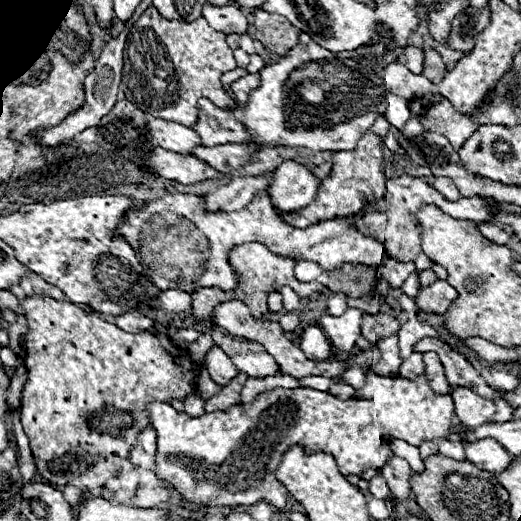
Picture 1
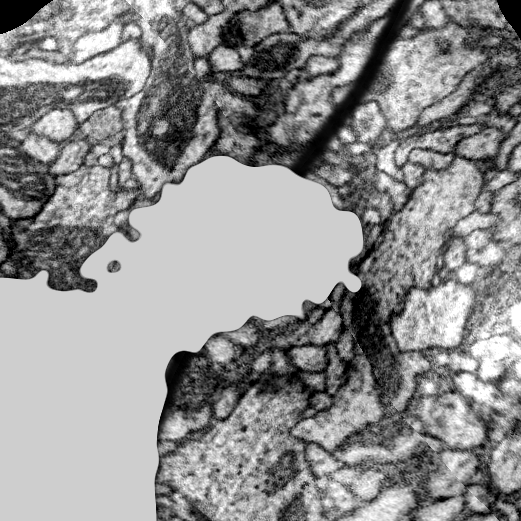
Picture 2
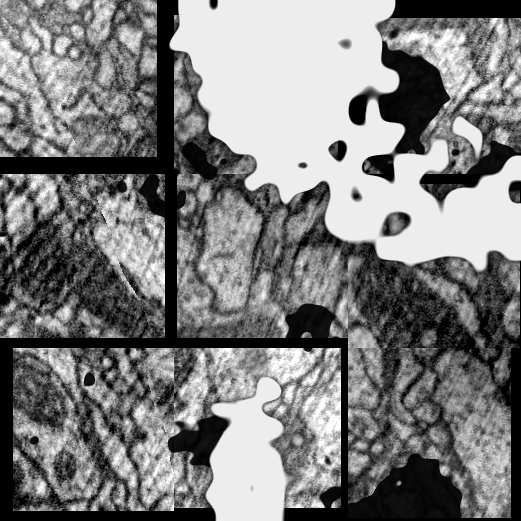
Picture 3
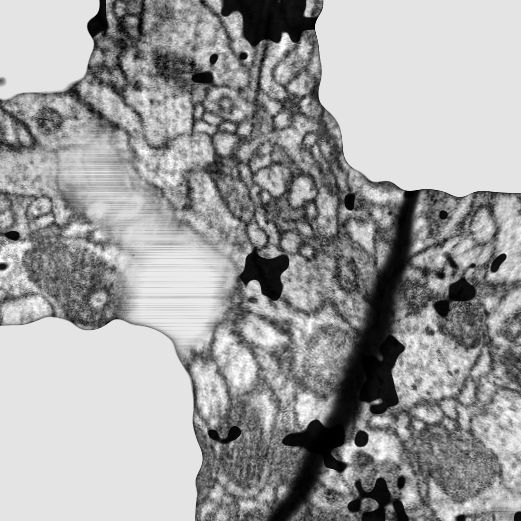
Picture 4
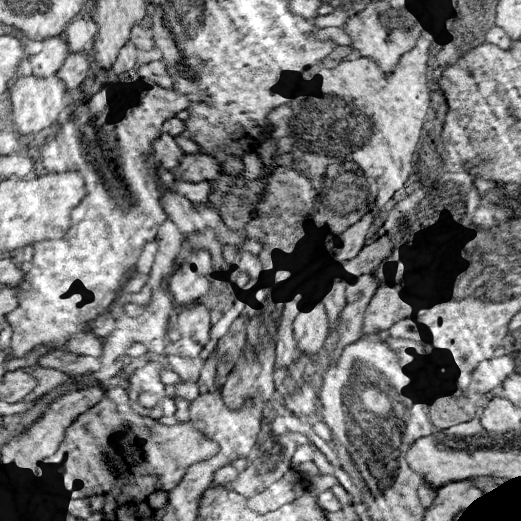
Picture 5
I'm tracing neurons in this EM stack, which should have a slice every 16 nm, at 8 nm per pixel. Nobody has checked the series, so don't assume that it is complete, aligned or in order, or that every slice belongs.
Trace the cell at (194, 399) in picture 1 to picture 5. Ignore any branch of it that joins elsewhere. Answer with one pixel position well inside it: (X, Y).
(174, 126)

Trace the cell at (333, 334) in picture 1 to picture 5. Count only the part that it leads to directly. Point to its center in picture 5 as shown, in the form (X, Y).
(197, 322)

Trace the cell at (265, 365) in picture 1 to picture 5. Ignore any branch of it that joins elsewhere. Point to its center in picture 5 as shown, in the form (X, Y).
(197, 193)

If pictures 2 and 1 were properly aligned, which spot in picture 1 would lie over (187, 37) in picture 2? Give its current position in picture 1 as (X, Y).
(390, 64)

